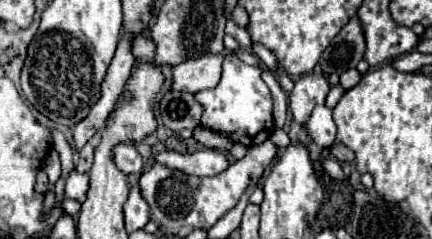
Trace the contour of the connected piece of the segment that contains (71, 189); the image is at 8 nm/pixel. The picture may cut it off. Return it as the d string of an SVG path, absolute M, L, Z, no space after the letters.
M71 171L71 175L67 177L67 185L65 185L65 197L83 203L87 197L87 191L89 191L89 175Z

